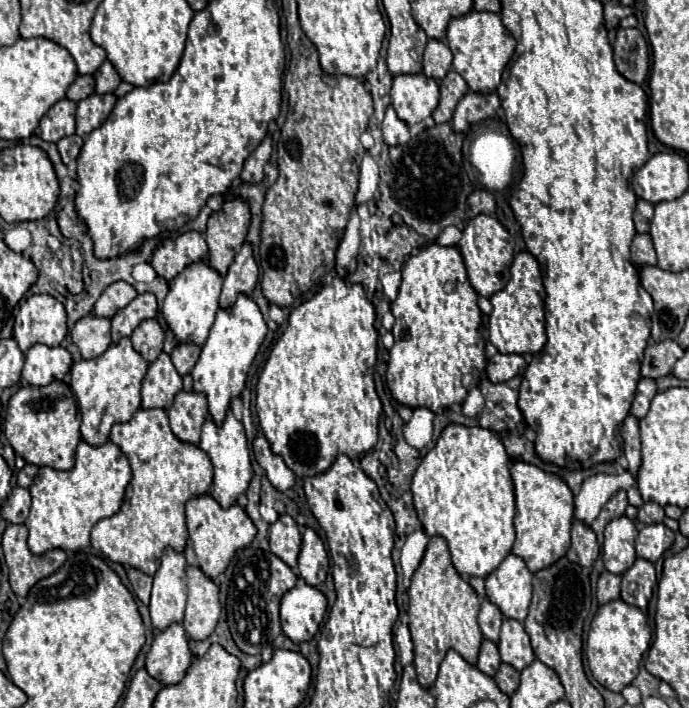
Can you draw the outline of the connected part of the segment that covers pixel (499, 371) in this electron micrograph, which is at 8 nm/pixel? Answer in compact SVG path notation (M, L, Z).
M495 354L489 358L487 362L487 378L495 384L503 384L509 382L511 378L517 376L519 368L525 366L523 356L519 354Z

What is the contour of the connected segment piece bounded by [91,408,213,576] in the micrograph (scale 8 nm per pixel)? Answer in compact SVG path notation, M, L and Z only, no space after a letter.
M159 408L137 410L129 422L115 424L109 440L127 456L133 480L127 486L121 510L93 526L91 548L115 564L131 566L153 576L159 570L161 556L167 548L173 548L177 554L185 550L185 504L191 498L209 492L213 466L199 446L191 446L175 438L169 428L167 412Z

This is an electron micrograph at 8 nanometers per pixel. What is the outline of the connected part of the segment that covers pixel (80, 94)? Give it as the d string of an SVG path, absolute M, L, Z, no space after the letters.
M77 76L77 80L67 88L67 98L71 102L81 102L95 92L93 76Z

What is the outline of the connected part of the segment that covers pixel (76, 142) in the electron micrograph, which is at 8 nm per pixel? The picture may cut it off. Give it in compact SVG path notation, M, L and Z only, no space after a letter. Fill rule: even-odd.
M73 134L73 136L61 138L61 140L57 142L57 146L59 146L59 154L61 154L63 164L67 166L71 160L77 158L77 152L79 152L79 146L83 146L83 140L81 140L81 136Z

